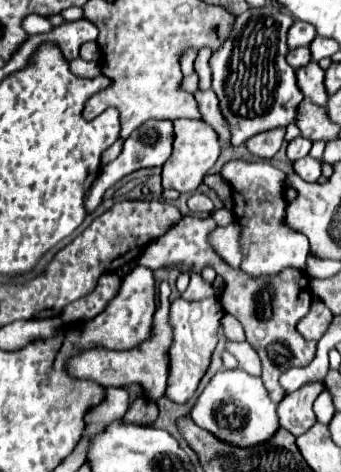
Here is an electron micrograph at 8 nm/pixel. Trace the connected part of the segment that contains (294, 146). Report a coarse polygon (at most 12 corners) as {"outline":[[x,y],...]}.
{"outline":[[298,136],[288,144],[288,160],[304,158],[312,148],[308,138]]}

